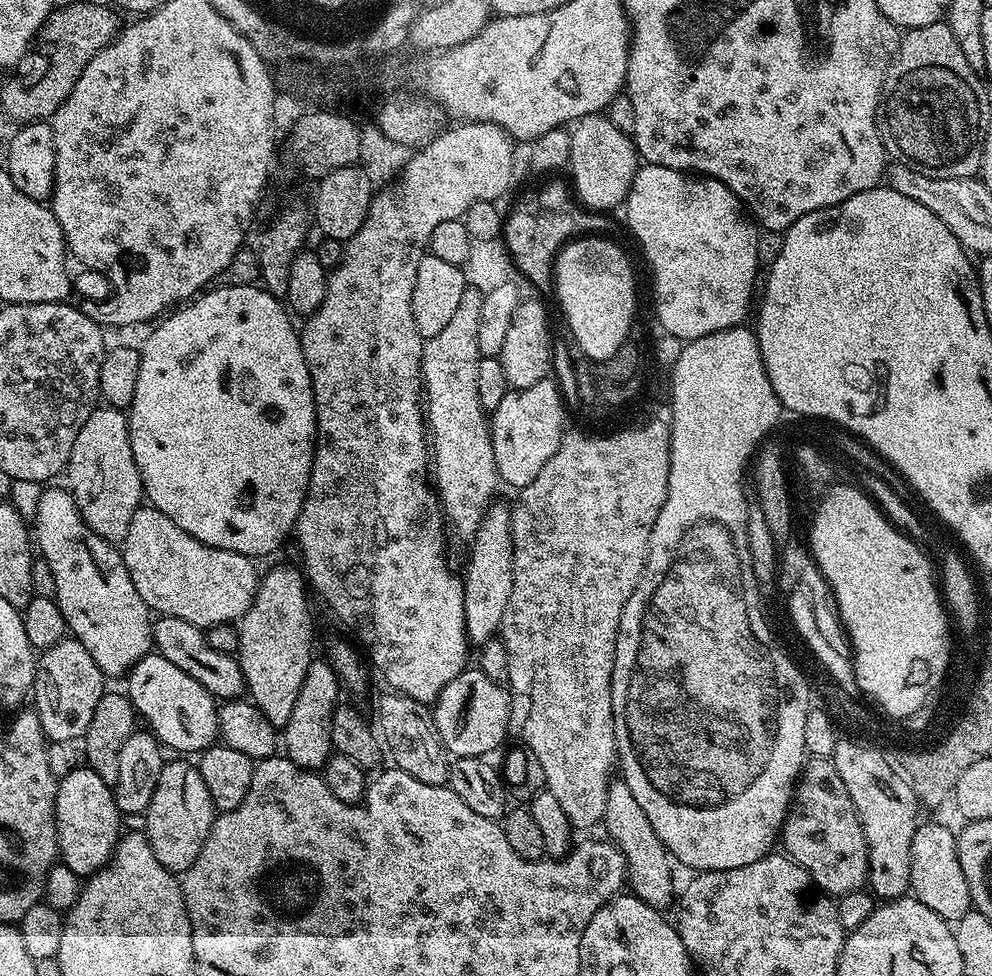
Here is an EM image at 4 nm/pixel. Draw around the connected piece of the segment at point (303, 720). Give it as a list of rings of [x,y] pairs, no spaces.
[[[313,659],[306,678],[302,682],[302,690],[298,690],[294,711],[290,713],[290,718],[284,723],[282,729],[283,755],[293,760],[299,768],[323,769],[328,757],[333,755],[331,720],[337,703],[341,699],[340,692],[342,693],[340,677],[336,675],[327,659]]]

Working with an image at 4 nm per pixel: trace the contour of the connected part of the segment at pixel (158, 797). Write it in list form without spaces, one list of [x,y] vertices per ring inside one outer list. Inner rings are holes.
[[[184,758],[172,759],[158,774],[158,786],[154,786],[154,798],[150,798],[146,813],[146,835],[154,850],[154,858],[158,858],[166,870],[182,874],[194,858],[198,858],[198,850],[202,850],[218,812],[210,798],[210,790],[206,790],[206,782],[202,782],[199,767],[195,763],[187,764]]]

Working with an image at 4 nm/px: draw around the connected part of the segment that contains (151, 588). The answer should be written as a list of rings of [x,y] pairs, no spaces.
[[[142,506],[130,518],[122,555],[134,590],[138,590],[144,605],[160,616],[182,618],[182,622],[207,630],[239,621],[254,602],[258,571],[252,565],[253,557],[198,542],[157,508]]]

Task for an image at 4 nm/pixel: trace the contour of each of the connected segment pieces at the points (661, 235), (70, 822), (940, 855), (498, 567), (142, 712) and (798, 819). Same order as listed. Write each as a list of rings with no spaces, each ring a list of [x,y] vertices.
[[[644,164],[636,169],[636,176],[632,179],[632,189],[628,191],[628,199],[623,205],[622,212],[628,215],[628,228],[636,235],[637,242],[644,247],[644,256],[648,259],[649,266],[652,267],[652,280],[656,283],[656,320],[664,327],[661,329],[667,335],[687,342],[745,323],[744,315],[747,314],[748,307],[751,304],[753,307],[754,304],[754,296],[752,300],[752,287],[756,284],[756,268],[758,269],[760,264],[758,242],[756,241],[758,228],[746,215],[739,198],[725,184],[711,178],[697,178],[695,175],[679,172],[666,166]]]
[[[87,766],[72,768],[59,777],[54,798],[54,818],[56,819],[56,851],[59,859],[78,878],[92,876],[116,849],[116,842],[122,835],[120,819],[122,813],[116,805],[113,785],[102,782],[98,774]]]
[[[921,823],[910,846],[911,895],[949,922],[961,920],[974,908],[966,874],[962,874],[962,862],[958,862],[956,838],[957,833],[944,824]]]
[[[493,502],[486,510],[478,530],[470,538],[472,549],[468,552],[468,569],[462,572],[464,581],[464,617],[466,634],[473,645],[479,646],[499,633],[502,614],[506,614],[506,602],[510,602],[510,590],[514,586],[514,542],[512,541],[512,510],[506,503]]]
[[[159,654],[143,656],[127,673],[127,680],[128,699],[165,749],[173,748],[176,754],[199,754],[217,743],[220,731],[217,701],[190,674],[178,670],[174,662]]]
[[[820,758],[815,762],[805,763],[792,794],[790,828],[791,824],[800,836],[785,835],[782,840],[785,848],[783,851],[788,859],[807,870],[813,885],[821,893],[839,898],[851,892],[861,891],[865,887],[868,878],[868,844],[864,841],[864,831],[860,829],[856,808],[848,797],[846,786],[842,786],[842,778],[838,778],[838,770],[832,765],[831,759]]]

